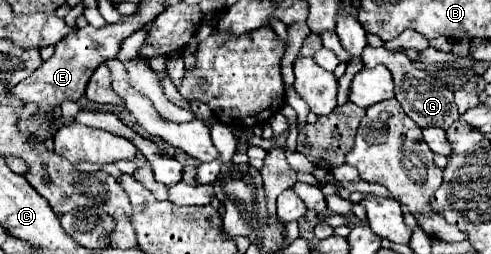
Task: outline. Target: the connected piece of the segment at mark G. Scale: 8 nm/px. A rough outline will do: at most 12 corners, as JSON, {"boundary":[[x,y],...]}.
{"boundary":[[366,46],[364,66],[392,72],[398,102],[420,128],[460,116],[454,94],[404,52]]}

